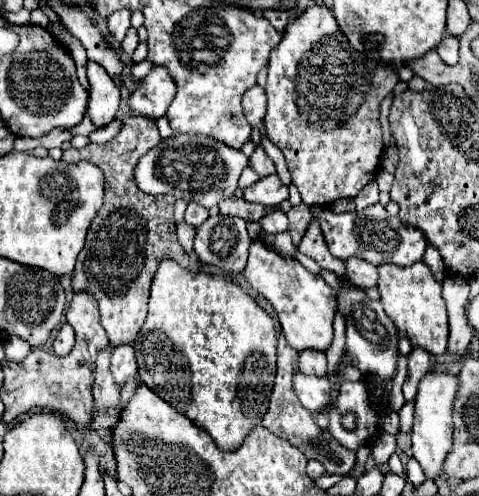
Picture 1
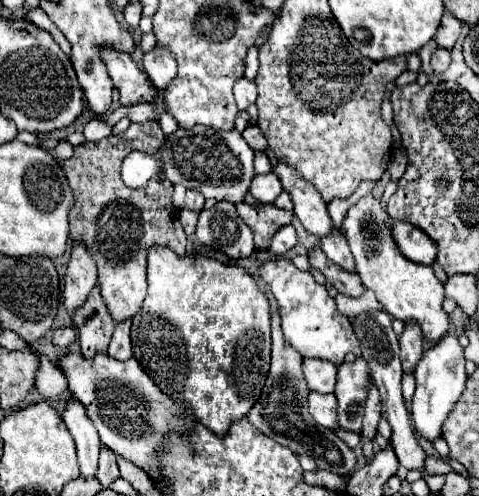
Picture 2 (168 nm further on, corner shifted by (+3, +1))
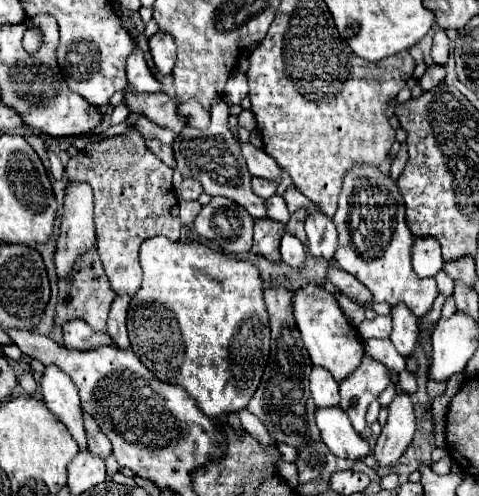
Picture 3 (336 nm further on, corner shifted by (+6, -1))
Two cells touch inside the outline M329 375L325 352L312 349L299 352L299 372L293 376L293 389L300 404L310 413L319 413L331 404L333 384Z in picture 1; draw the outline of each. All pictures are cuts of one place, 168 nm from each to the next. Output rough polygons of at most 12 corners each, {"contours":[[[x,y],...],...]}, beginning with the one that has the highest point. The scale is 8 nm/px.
{"contours":[[[299,352],[299,372],[331,375],[325,352]],[[297,372],[293,389],[300,404],[316,414],[331,404],[328,377]]]}

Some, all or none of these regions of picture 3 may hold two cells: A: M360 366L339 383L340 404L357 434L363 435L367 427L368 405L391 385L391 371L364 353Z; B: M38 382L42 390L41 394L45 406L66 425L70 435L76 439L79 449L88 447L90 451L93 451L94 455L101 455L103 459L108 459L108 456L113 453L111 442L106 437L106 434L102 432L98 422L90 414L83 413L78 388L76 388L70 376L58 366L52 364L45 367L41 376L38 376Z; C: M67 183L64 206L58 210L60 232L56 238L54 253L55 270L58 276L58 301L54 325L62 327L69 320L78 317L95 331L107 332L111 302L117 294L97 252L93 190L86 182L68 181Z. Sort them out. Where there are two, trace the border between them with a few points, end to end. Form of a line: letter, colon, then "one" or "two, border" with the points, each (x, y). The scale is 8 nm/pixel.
A: one
B: two, border (83, 413), (82, 422), (87, 446)
C: two, border (95, 244), (75, 260), (66, 277), (58, 277)

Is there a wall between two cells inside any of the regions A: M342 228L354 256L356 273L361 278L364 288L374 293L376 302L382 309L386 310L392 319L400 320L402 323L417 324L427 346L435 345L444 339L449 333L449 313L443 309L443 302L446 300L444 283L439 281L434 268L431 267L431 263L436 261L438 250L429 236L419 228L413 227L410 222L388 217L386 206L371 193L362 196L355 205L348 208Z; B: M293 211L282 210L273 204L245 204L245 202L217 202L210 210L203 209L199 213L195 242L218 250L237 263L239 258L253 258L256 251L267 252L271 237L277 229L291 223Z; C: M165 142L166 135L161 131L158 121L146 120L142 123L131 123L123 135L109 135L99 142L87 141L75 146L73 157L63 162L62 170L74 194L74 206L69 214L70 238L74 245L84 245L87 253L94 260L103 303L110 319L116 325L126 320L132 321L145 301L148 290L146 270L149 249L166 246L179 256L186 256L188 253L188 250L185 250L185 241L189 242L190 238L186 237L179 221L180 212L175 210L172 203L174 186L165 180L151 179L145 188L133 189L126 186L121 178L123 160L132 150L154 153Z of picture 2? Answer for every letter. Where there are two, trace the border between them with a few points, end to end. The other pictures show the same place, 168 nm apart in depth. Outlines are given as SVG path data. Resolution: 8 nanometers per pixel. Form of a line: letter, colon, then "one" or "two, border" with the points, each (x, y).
A: two, border (388, 217), (389, 235), (400, 252), (410, 261), (430, 265)
B: two, border (235, 203), (236, 213), (252, 232), (256, 250)
C: one

